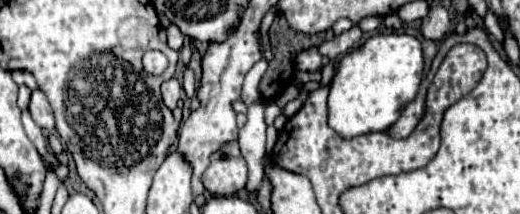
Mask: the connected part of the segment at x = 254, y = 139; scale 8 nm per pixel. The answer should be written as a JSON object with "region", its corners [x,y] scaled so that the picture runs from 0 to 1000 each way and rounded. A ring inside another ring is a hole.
{"region":[[[506,481],[479,500],[475,575],[460,603],[460,696],[479,780],[475,883],[490,893],[506,846],[506,734],[510,734],[510,565],[506,565]]]}

